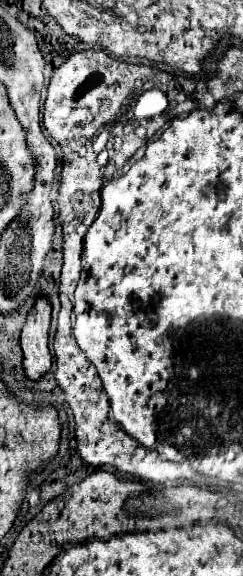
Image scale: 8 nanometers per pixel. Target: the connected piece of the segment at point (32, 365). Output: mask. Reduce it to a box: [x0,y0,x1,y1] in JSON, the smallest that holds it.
[20,299,52,381]

